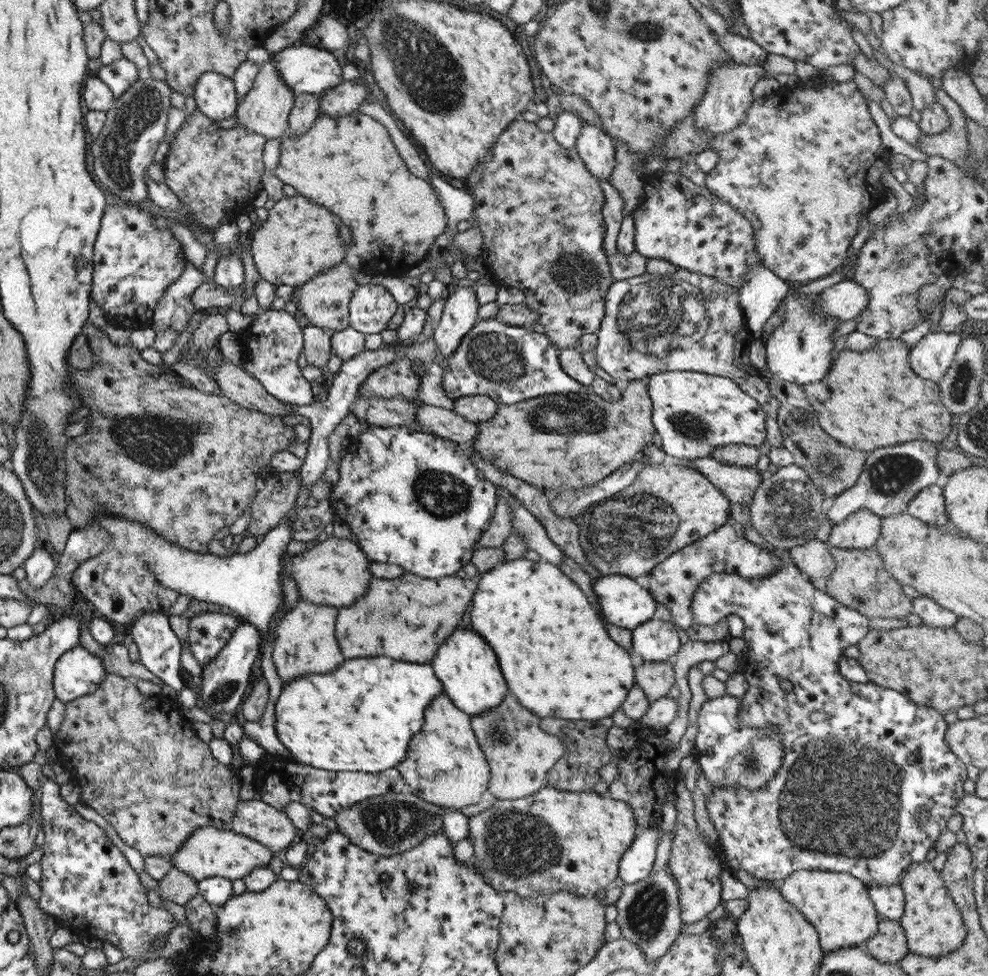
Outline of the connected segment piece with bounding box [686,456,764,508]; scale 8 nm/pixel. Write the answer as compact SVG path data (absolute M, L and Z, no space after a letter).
M710 456L687 460L687 464L703 474L725 497L729 504L751 505L753 491L764 476L757 473L756 466L733 466L713 460Z

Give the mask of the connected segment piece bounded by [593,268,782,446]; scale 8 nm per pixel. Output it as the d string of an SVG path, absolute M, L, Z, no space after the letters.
M679 268L668 275L645 272L613 281L604 296L604 317L597 330L593 350L595 363L621 384L668 371L697 371L727 378L735 382L741 392L751 396L763 408L766 415L767 442L779 446L782 442L781 432L776 423L779 402L771 397L768 384L763 382L759 370L755 369L747 358L753 337L744 325L743 313L739 312L737 295L735 288L715 281L713 277Z

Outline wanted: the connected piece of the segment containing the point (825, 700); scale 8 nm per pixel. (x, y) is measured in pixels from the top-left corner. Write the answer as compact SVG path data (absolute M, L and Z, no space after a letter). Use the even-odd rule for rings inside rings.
M777 548L772 549L779 561L779 570L775 570L773 574L767 574L765 578L755 578L745 582L740 579L733 579L725 573L711 573L705 577L695 593L691 597L691 616L695 623L699 625L713 625L721 620L725 620L728 614L736 614L743 621L743 638L745 642L745 651L741 649L739 659L739 669L737 672L741 674L743 680L747 682L745 694L739 701L739 709L737 709L737 722L739 726L749 726L749 728L767 728L769 724L777 726L781 732L781 765L775 771L775 775L771 780L767 781L761 789L749 791L743 787L721 787L721 785L713 785L711 795L705 799L705 808L709 815L709 820L713 825L713 830L717 834L717 843L721 856L721 867L731 870L743 870L756 879L766 881L782 882L791 872L795 870L822 870L831 872L843 872L851 874L851 877L857 878L868 890L869 888L879 886L892 886L901 883L903 872L907 870L907 866L913 863L921 863L929 849L933 849L936 844L937 837L946 831L947 820L953 815L952 808L959 801L959 797L964 794L962 782L967 779L965 765L955 754L953 754L946 743L945 733L947 724L937 710L929 708L929 706L917 706L915 702L909 702L906 696L895 690L877 686L873 682L851 682L837 673L837 664L839 658L843 656L843 648L847 646L856 646L857 642L867 634L868 619L865 615L853 610L845 605L837 602L834 598L827 595L822 588L816 588L809 583L799 572L799 569L792 562L789 555L789 549ZM789 680L792 684L792 691L786 692L780 689L779 681ZM920 808L928 815L924 818L924 822L918 822L915 818L920 812Z

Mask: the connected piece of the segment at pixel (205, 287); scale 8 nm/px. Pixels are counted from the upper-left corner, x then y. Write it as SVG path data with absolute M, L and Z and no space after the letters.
M201 283L195 292L191 293L191 306L197 311L211 307L230 306L233 302L241 304L244 284L237 288L221 288L214 283Z

